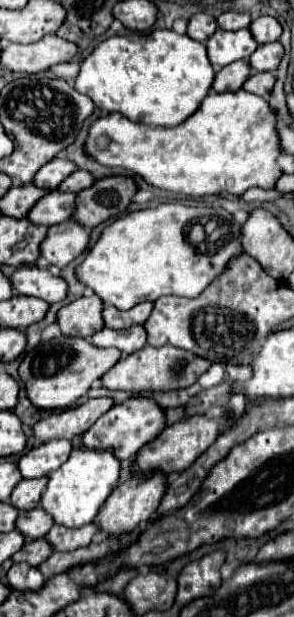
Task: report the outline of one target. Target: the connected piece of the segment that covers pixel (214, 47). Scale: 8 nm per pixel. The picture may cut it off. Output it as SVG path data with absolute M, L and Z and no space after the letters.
M243 28L237 32L227 32L227 30L217 30L209 40L207 40L207 54L209 60L213 62L213 68L219 70L235 60L247 60L257 48L257 40L253 34Z

